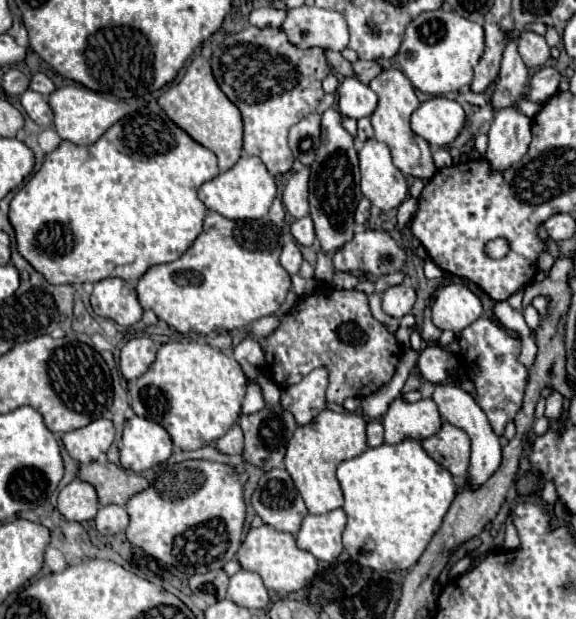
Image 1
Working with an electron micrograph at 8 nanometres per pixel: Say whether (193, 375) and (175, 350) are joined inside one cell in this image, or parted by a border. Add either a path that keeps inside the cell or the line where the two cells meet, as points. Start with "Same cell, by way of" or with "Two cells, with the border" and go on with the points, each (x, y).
Same cell, by way of (181, 363)

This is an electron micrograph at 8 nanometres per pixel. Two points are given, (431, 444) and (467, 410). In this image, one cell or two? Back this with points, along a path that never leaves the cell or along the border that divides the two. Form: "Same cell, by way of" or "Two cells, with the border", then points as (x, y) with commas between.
Two cells, with the border (444, 421), (451, 423), (458, 429), (462, 429), (471, 441), (467, 478), (463, 480)

